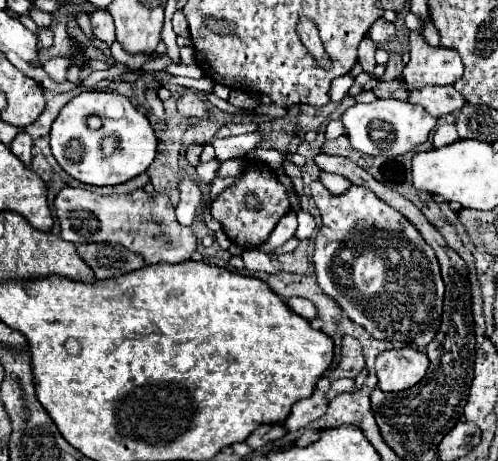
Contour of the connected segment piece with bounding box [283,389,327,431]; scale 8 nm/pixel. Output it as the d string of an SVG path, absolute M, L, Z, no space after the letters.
M315 389L315 393L309 399L301 399L293 405L291 415L287 417L283 427L285 427L285 431L299 431L299 429L307 427L309 423L317 421L319 417L323 417L325 411L327 411L325 393Z

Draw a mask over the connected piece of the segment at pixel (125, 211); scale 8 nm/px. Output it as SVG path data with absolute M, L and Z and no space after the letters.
M63 187L55 197L55 209L61 223L61 237L79 243L119 243L133 253L139 253L145 265L183 263L197 259L197 237L191 227L183 227L175 219L175 207L163 193L147 195L137 189L125 195L99 195L89 189Z

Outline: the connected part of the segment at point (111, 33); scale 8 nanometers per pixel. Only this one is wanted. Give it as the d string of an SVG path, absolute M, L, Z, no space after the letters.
M95 9L91 13L91 25L93 25L93 33L97 39L105 41L107 45L111 45L115 41L115 23L109 11L105 9Z

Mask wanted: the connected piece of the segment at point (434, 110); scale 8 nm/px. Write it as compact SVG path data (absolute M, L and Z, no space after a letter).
M427 85L423 89L409 89L409 103L421 105L429 115L441 117L447 113L453 113L455 109L461 109L465 99L459 91L455 91L453 85Z

